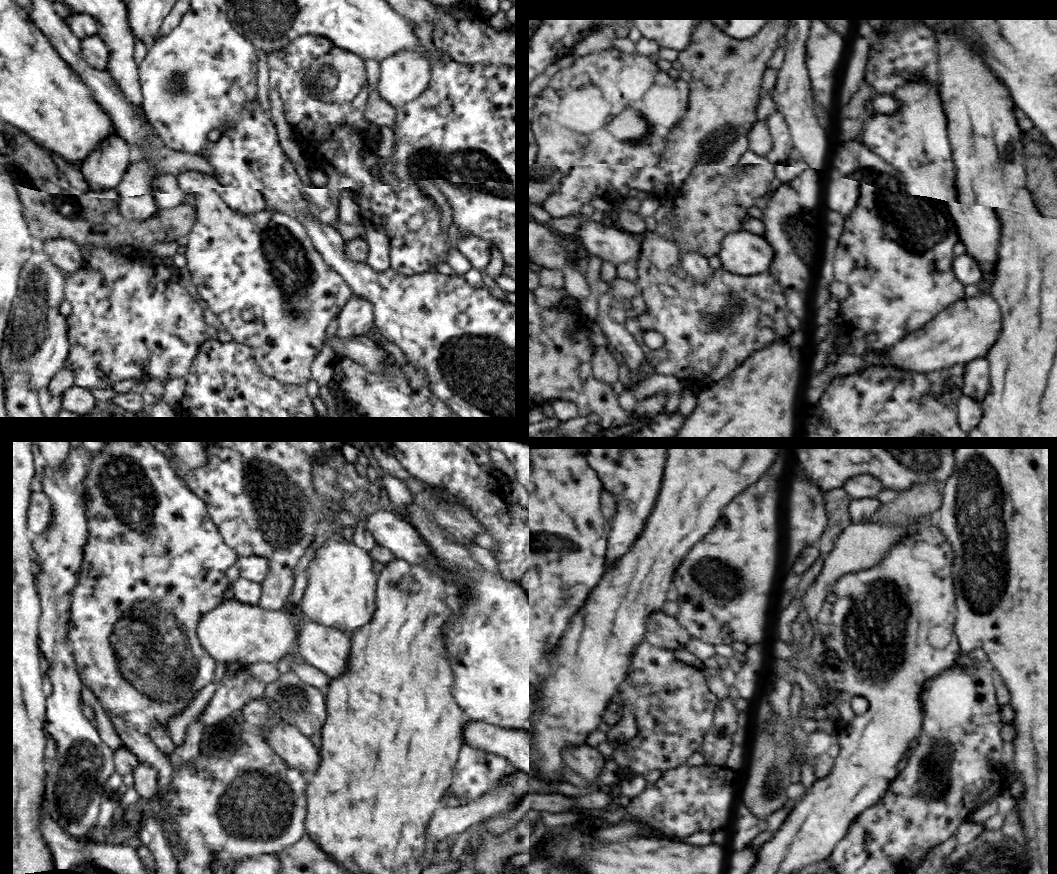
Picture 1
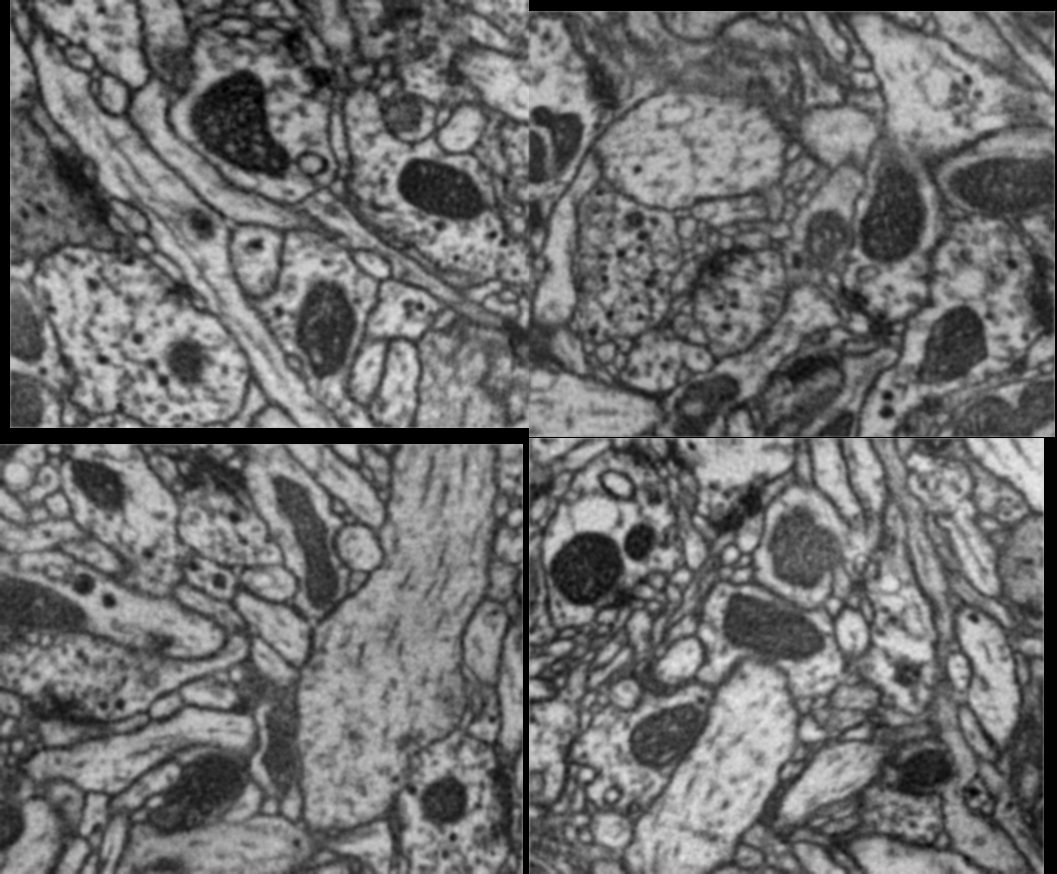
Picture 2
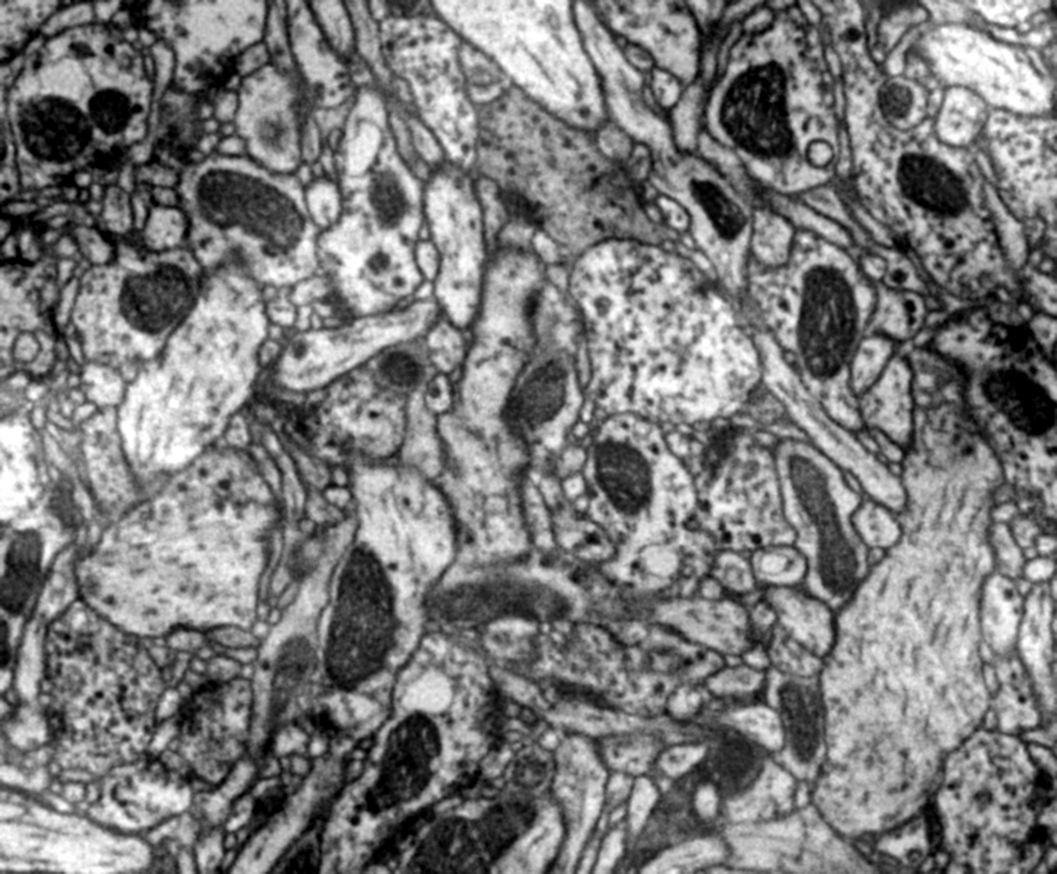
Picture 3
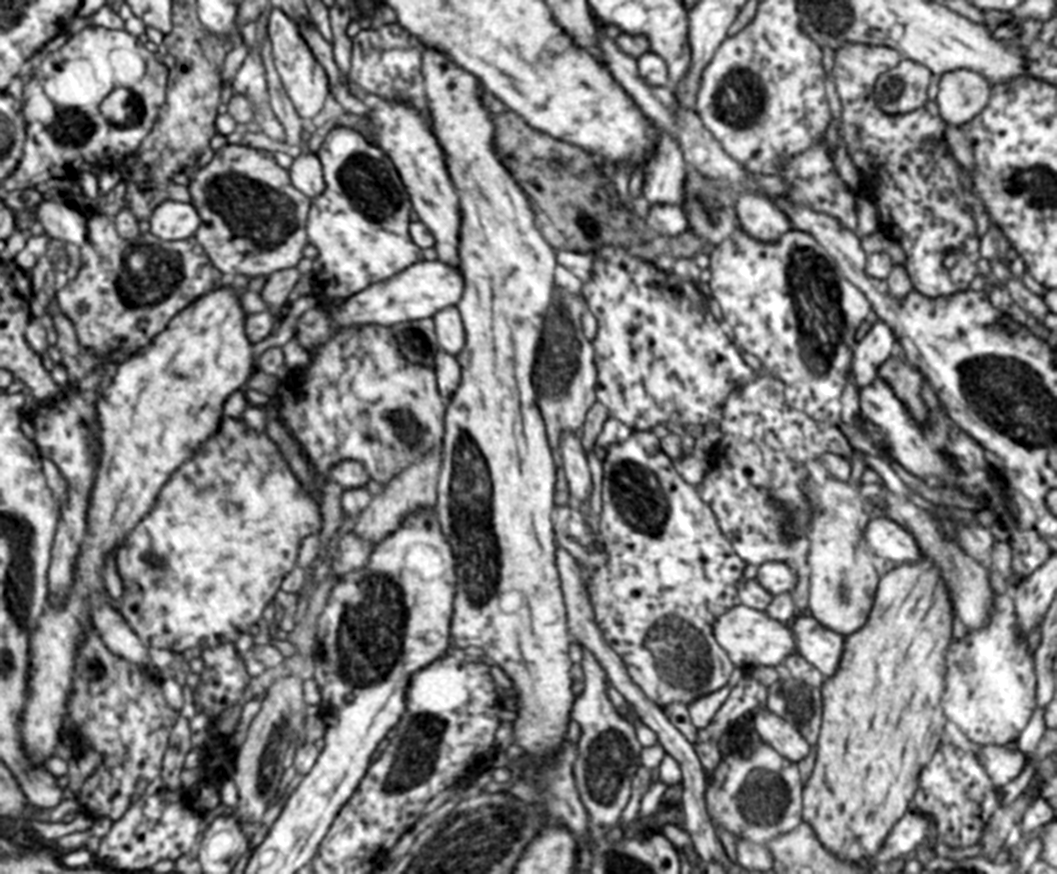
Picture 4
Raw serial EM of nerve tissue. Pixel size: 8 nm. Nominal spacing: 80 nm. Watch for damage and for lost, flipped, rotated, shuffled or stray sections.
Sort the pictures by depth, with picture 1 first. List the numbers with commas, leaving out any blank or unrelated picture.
1, 4, 3, 2

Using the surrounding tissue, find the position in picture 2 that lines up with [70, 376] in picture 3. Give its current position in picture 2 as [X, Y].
[574, 812]

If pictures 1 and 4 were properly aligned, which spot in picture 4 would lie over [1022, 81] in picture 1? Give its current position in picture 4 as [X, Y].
[498, 71]

